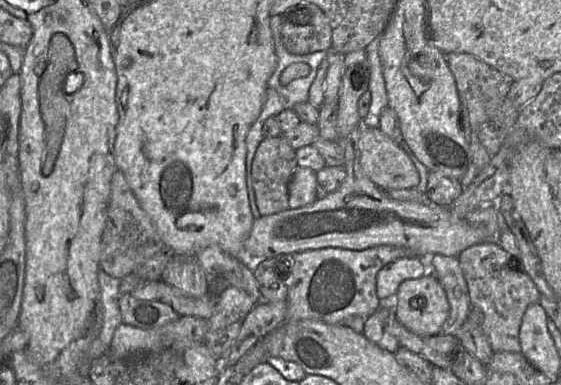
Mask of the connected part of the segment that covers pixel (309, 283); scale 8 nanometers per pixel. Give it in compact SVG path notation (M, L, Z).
M380 245L360 251L328 247L282 254L275 257L285 259L287 266L289 266L289 272L285 277L288 288L288 310L284 323L311 319L331 325L344 325L349 317L362 316L368 318L382 306L382 301L378 299L376 293L376 281L378 272L385 265L397 258L418 256L406 247Z

